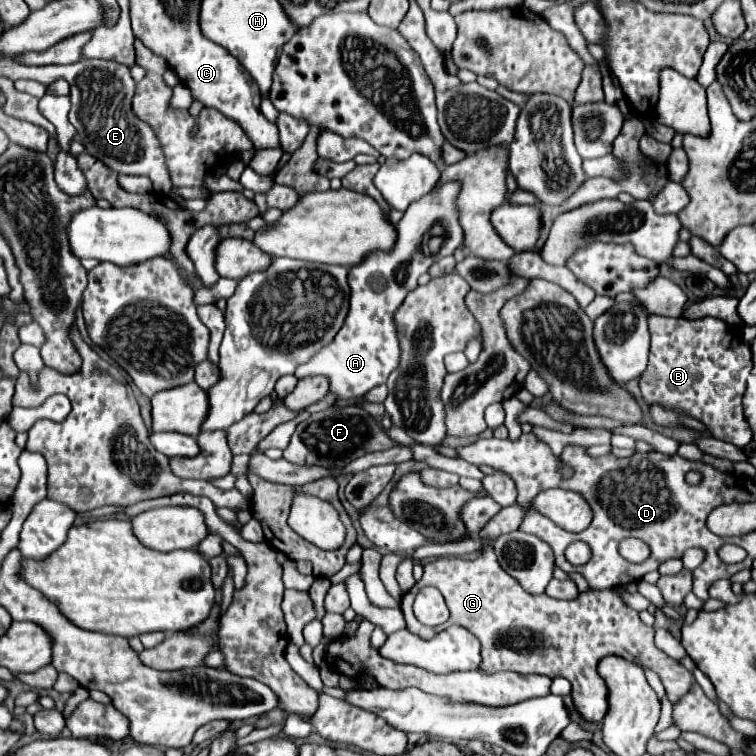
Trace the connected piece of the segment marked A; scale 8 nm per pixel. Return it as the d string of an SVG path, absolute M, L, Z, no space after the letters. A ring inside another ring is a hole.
M446 181L446 183L438 183L432 193L420 197L418 201L414 201L404 217L400 219L400 223L396 225L398 229L398 241L394 245L394 249L390 253L384 251L374 251L370 253L360 265L350 269L348 275L348 283L352 285L352 295L350 295L350 311L348 317L342 325L342 329L338 331L338 335L332 339L330 345L326 345L324 349L320 349L312 361L300 365L296 369L296 377L310 377L310 375L322 375L330 381L330 393L336 399L354 399L354 397L364 397L370 389L374 389L376 385L386 383L388 375L392 371L396 371L396 367L400 365L400 343L398 343L398 333L396 333L396 323L394 323L394 313L396 309L402 305L404 297L418 287L418 277L424 275L432 263L440 261L442 257L452 255L464 241L464 231L460 227L458 221L458 199L460 193L460 181Z

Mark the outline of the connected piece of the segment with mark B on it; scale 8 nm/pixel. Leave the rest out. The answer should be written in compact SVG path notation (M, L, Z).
M650 315L648 327L652 335L652 347L650 347L650 359L646 371L640 375L640 391L648 405L662 403L666 409L684 411L690 417L702 421L712 437L732 443L740 449L744 449L752 441L750 425L746 423L744 411L742 411L742 397L746 391L746 377L752 369L752 353L746 343L742 343L726 323L714 317L704 317L698 321L688 321L684 317L662 317L662 315Z

